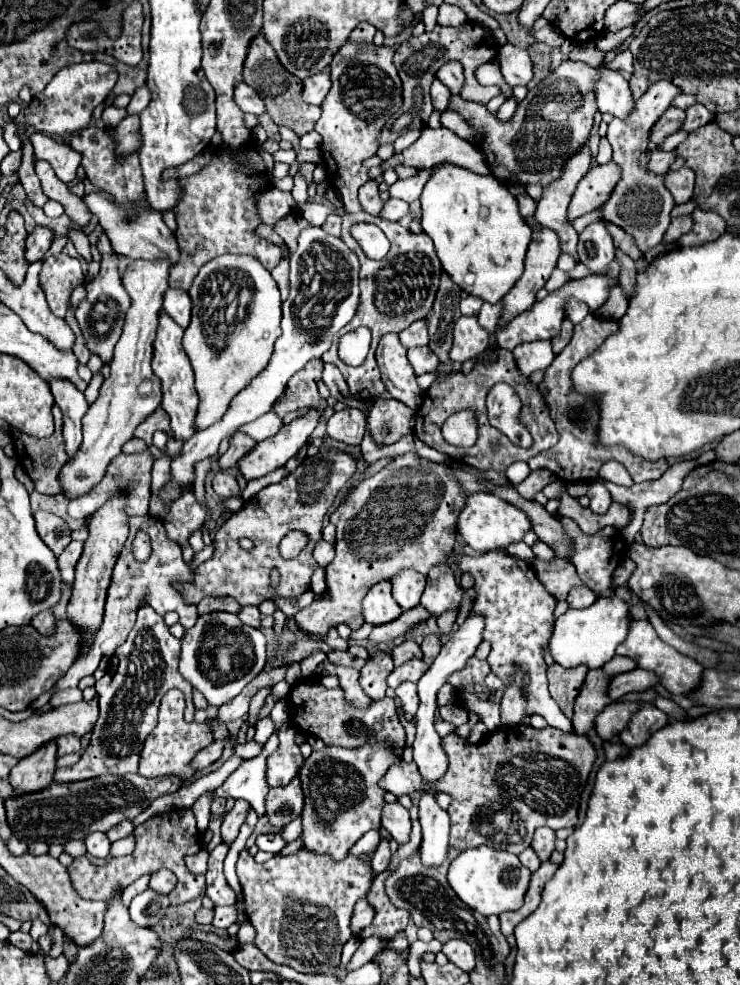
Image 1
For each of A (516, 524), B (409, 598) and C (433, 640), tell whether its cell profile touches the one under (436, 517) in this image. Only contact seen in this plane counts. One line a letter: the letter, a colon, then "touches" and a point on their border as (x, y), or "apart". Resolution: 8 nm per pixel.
A: touches (458, 517)
B: touches (418, 571)
C: apart

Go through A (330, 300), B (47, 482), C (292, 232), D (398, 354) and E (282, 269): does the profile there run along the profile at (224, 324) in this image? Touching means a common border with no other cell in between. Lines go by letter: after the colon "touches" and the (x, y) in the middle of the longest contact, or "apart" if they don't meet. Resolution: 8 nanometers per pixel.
A: touches (254, 377)
B: apart
C: apart
D: apart
E: touches (277, 286)

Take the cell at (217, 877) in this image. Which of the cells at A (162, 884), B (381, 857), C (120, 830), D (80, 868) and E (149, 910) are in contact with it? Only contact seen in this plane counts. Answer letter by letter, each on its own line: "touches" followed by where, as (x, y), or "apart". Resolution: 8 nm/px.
A: apart
B: apart
C: apart
D: touches (205, 883)
E: apart

